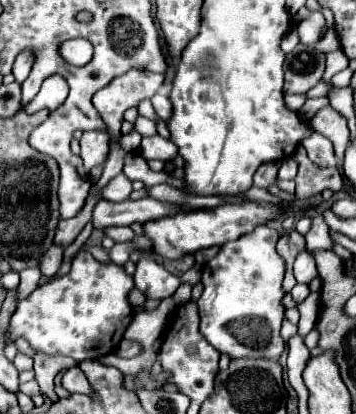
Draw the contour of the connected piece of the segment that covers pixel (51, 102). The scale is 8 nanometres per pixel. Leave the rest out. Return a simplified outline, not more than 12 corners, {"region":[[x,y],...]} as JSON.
{"region":[[45,78],[39,94],[25,106],[29,114],[53,112],[65,102],[65,78]]}

